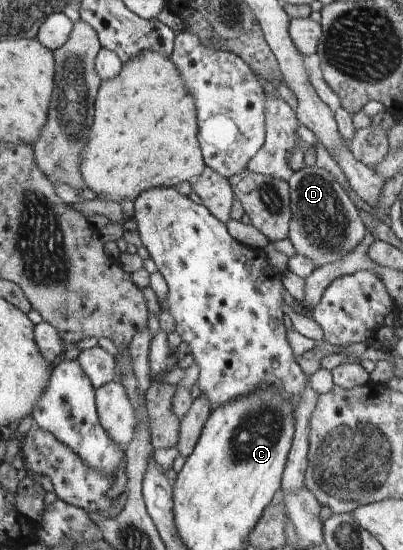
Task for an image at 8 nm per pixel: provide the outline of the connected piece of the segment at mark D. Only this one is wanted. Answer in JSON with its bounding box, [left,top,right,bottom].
[288,166,366,268]

